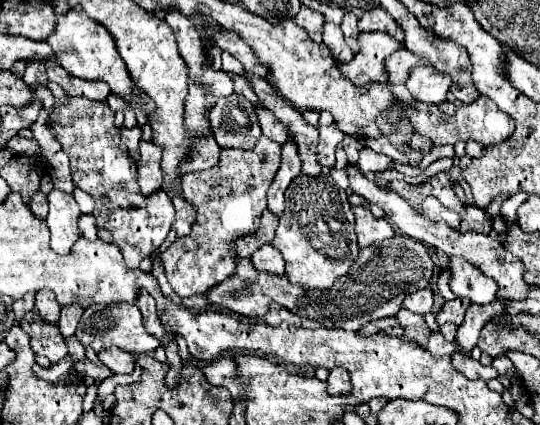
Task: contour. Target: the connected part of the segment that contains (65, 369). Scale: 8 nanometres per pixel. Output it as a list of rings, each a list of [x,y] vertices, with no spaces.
[[[68,354],[62,361],[52,365],[49,368],[42,368],[35,363],[32,366],[33,372],[41,379],[54,382],[61,376],[67,375],[74,367],[74,361],[70,354]]]

